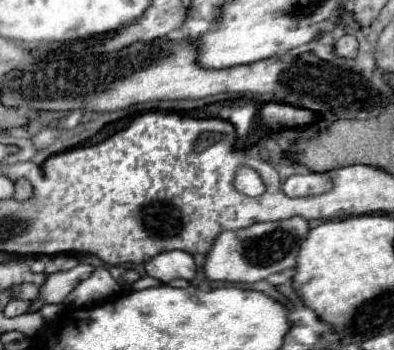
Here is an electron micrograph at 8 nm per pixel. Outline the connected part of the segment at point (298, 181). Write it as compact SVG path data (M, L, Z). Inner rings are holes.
M311 172L311 174L295 174L295 176L289 176L281 190L283 194L291 196L291 198L297 198L297 196L317 196L321 192L327 192L329 188L333 188L333 182L327 174L317 174L317 172Z

